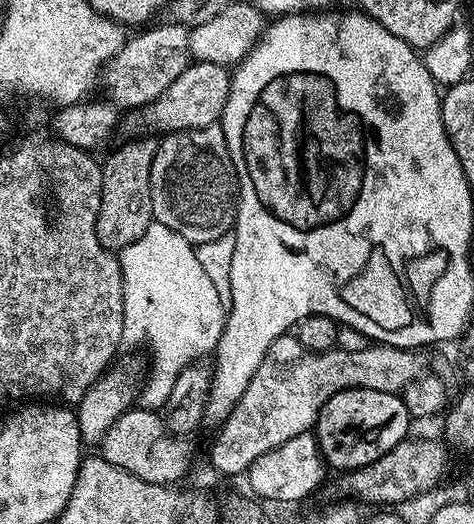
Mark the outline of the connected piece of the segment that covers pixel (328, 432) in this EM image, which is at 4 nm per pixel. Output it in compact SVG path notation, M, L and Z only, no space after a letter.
M344 389L336 393L317 416L315 436L321 456L330 470L348 471L375 463L391 447L410 436L411 418L404 400L398 394L370 389Z

